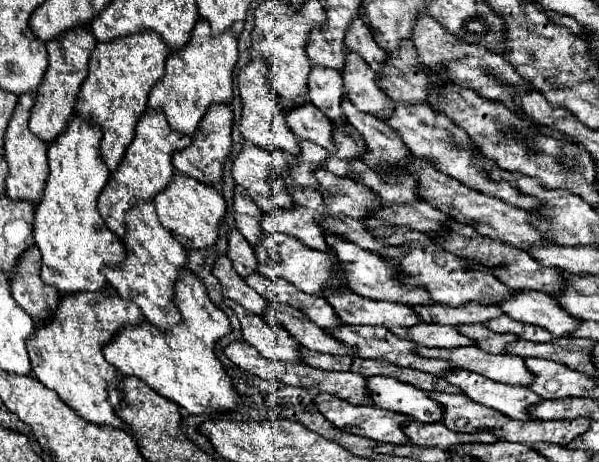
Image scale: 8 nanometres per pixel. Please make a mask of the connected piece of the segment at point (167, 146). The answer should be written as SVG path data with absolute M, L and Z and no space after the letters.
M145 111L137 123L135 129L135 139L129 145L119 169L115 173L111 173L109 183L105 185L105 189L99 195L99 213L103 217L103 221L107 223L107 227L117 235L117 237L125 237L127 229L125 229L125 215L129 213L129 209L133 209L137 203L145 203L145 201L153 201L153 197L157 193L161 193L161 189L165 189L175 175L171 157L173 153L185 149L191 145L191 139L169 129L165 115L159 111Z

